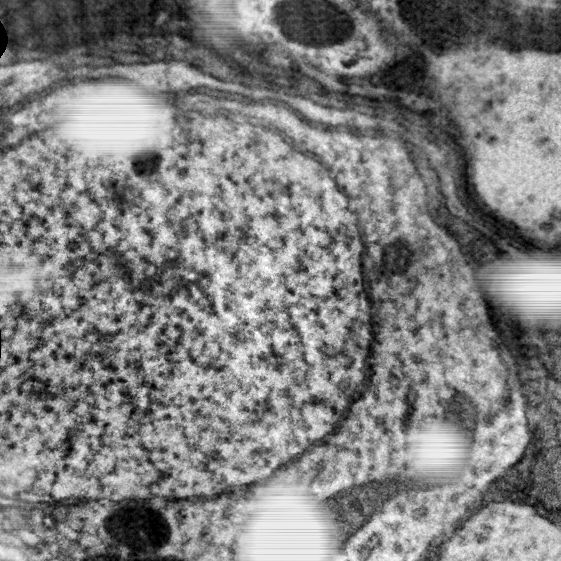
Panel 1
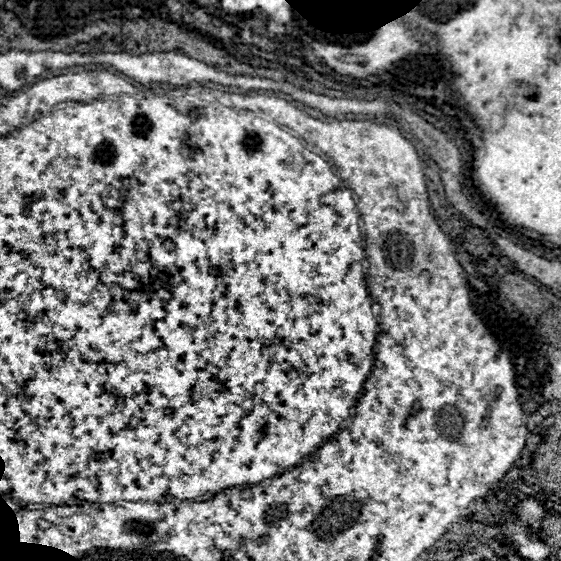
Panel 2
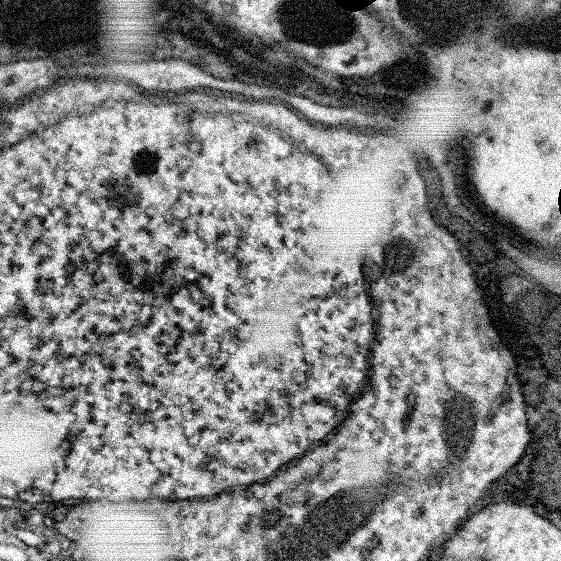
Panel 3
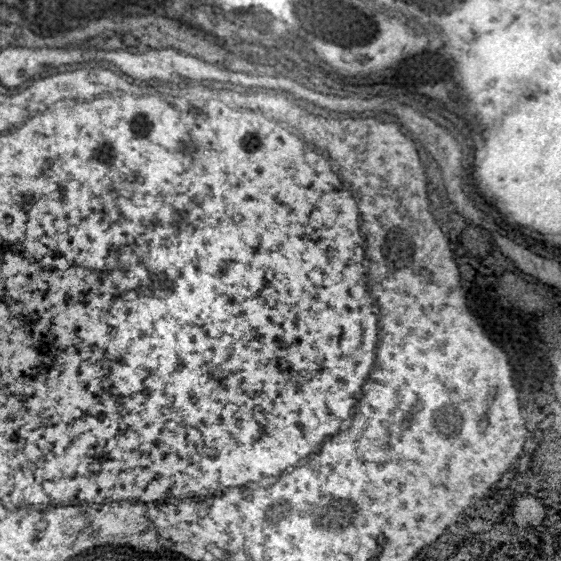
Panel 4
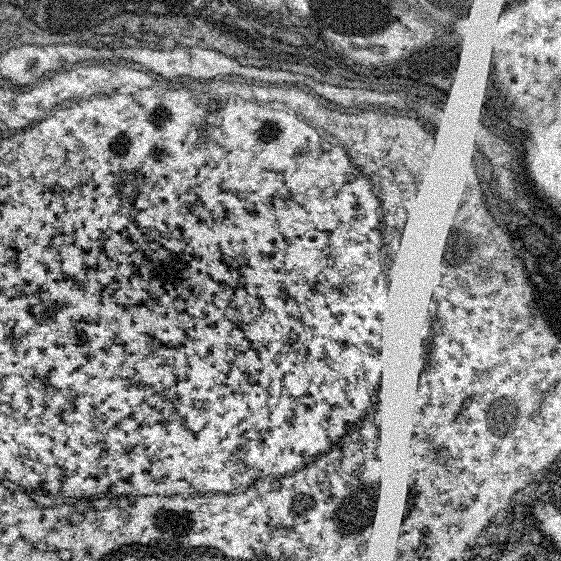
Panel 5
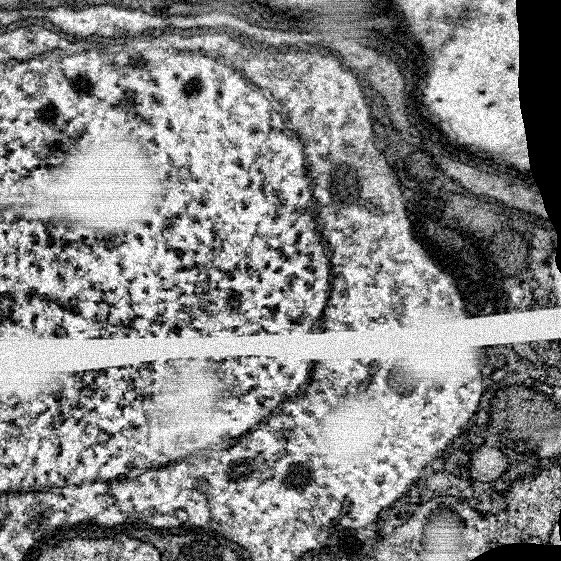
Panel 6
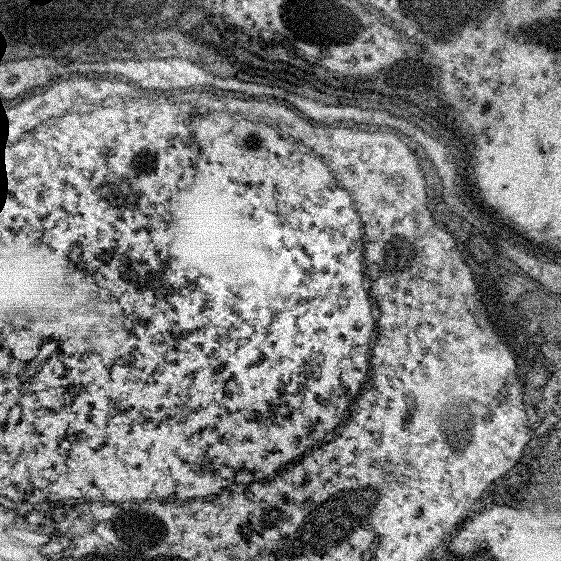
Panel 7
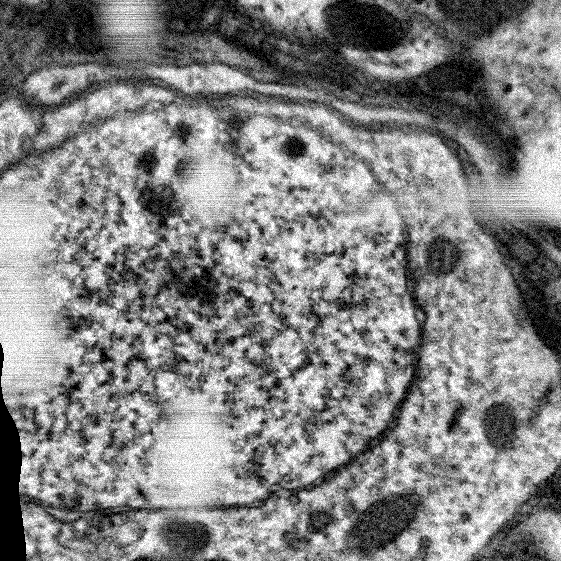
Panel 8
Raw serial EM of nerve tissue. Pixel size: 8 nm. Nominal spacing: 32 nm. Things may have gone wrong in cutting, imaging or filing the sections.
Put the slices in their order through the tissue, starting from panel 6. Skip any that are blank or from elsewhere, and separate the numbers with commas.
6, 4, 2, 5, 8, 7, 3, 1

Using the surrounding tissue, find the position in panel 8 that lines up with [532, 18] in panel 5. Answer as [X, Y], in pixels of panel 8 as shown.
[527, 28]

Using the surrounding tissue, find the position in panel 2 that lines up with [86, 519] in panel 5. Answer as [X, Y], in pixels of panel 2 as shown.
[54, 525]

